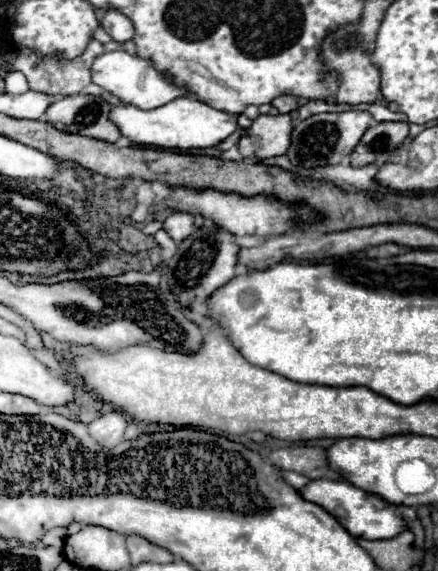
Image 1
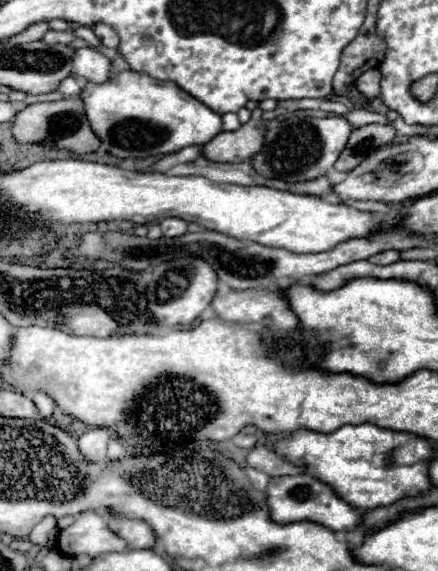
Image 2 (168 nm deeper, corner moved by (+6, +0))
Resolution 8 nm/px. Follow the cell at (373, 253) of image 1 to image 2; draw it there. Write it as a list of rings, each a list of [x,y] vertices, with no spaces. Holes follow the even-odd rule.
[[[386,250],[386,252],[380,252],[380,254],[370,256],[368,260],[374,262],[374,264],[390,264],[390,262],[400,260],[400,252],[396,252],[396,250]]]

